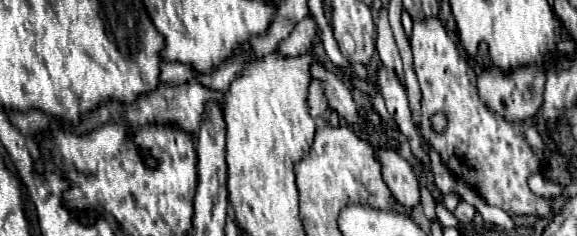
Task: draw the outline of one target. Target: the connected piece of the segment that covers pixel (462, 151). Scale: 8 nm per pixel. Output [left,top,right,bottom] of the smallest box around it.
[411,18,551,218]

